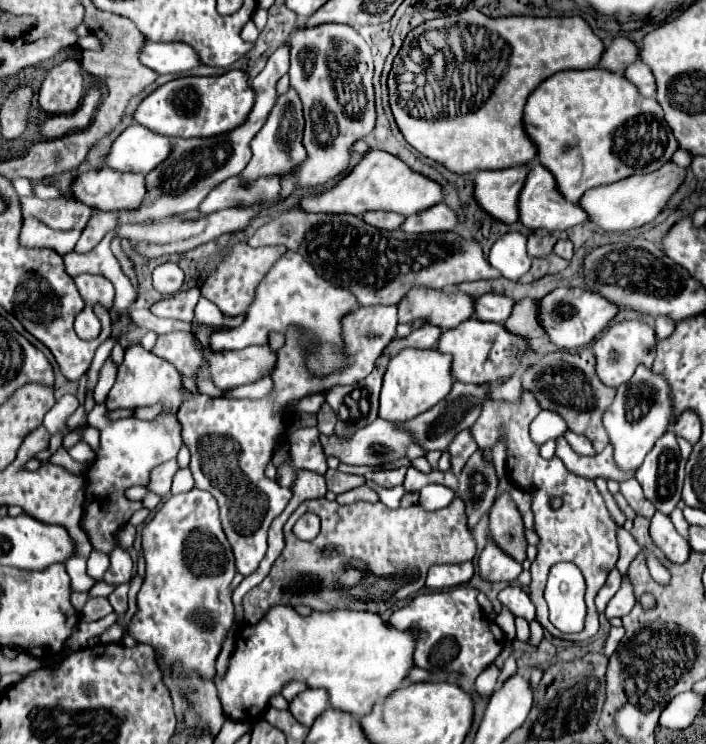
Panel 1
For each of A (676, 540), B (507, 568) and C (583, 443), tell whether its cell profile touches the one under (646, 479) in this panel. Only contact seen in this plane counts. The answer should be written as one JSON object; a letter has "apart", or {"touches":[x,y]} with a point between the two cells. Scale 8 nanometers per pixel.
{"A":{"touches":[662,513]},"B":"apart","C":"apart"}

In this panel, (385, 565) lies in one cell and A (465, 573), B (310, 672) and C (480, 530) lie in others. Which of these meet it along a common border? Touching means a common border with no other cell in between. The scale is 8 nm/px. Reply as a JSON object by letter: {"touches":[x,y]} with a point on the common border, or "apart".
{"A":{"touches":[442,563]},"B":{"touches":[349,608]},"C":{"touches":[475,543]}}

